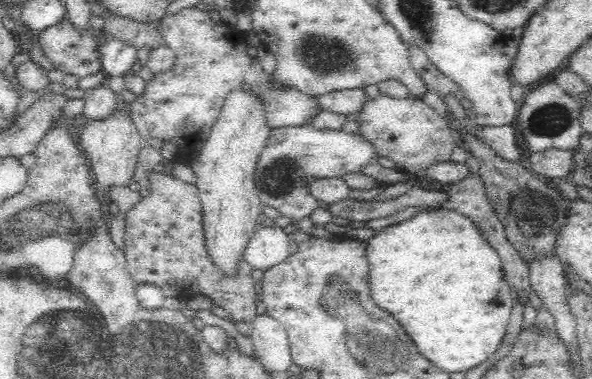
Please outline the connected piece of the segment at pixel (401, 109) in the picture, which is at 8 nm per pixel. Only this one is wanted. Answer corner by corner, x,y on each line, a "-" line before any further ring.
381,93
376,98
365,94
365,102
356,110
356,135
372,145
374,159
388,158
407,177
427,174
431,166
450,161
455,135
446,118
428,102
407,95
403,98

